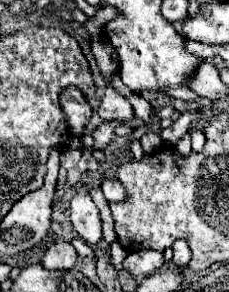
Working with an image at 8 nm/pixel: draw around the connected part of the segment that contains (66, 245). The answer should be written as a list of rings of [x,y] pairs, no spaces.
[[[64,240],[54,242],[42,258],[42,266],[46,270],[70,270],[74,268],[76,262],[78,262],[78,252],[70,242]]]

